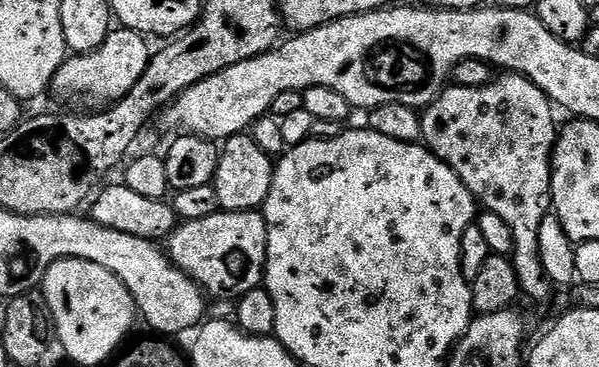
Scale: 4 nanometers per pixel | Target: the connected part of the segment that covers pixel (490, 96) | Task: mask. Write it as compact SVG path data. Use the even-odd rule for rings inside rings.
M501 73L482 87L446 86L441 96L421 115L424 146L437 155L467 185L480 206L498 215L513 234L513 268L524 298L541 303L549 295L551 282L539 255L539 227L551 211L553 197L553 146L557 144L559 123L553 120L554 104L524 75Z

